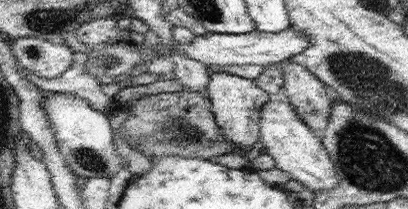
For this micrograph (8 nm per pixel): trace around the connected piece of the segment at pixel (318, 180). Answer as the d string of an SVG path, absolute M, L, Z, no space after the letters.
M269 101L267 105L263 105L259 118L260 142L263 150L273 157L275 168L289 174L292 180L299 181L313 193L328 192L339 185L339 178L335 174L335 168L321 137L309 129L303 119L295 113L291 103Z

